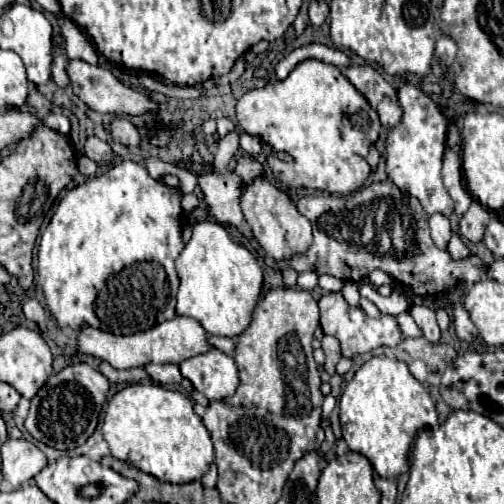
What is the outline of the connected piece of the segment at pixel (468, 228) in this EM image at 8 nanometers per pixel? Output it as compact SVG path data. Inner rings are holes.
M472 201L470 209L466 211L466 215L458 223L458 231L464 239L478 243L484 239L484 231L486 231L488 221L490 221L490 211L486 211L478 201Z

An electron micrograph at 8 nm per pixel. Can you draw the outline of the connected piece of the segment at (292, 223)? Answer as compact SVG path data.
M256 177L242 189L242 213L246 223L250 225L256 241L276 261L290 259L292 255L304 255L308 247L312 245L312 225L310 221L298 211L298 207L292 203L288 193L278 189L274 183L270 183L264 177Z

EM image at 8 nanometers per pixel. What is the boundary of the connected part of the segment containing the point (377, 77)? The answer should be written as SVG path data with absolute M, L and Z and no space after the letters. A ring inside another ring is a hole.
M350 65L344 69L344 75L356 85L360 93L366 95L370 105L378 111L380 121L386 129L392 129L402 119L402 107L398 103L396 89L370 65Z

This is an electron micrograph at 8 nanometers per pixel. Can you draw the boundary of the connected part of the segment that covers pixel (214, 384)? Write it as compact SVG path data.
M212 349L180 363L180 371L210 401L230 397L238 387L238 369L232 357Z

